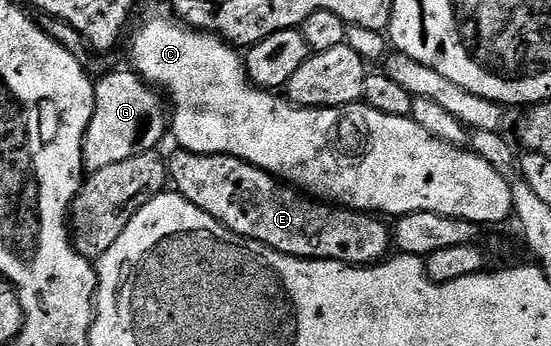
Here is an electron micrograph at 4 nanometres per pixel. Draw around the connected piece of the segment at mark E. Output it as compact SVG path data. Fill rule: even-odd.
M182 149L176 150L175 156L170 156L169 159L169 179L173 184L174 190L187 198L190 203L197 205L197 209L207 211L218 221L221 225L225 225L233 233L243 235L247 239L253 241L261 241L265 245L269 245L273 249L277 249L286 255L292 255L298 259L328 259L329 261L337 261L338 263L349 263L352 267L366 267L374 265L380 261L388 258L389 252L393 247L393 231L390 226L387 227L382 218L376 217L371 213L364 213L362 211L349 211L346 207L336 207L326 201L320 201L308 197L304 192L290 186L284 185L280 180L276 179L274 175L270 175L267 171L263 171L260 167L249 165L245 161L241 161L232 155L202 155L201 153L193 153L192 151L184 151Z

